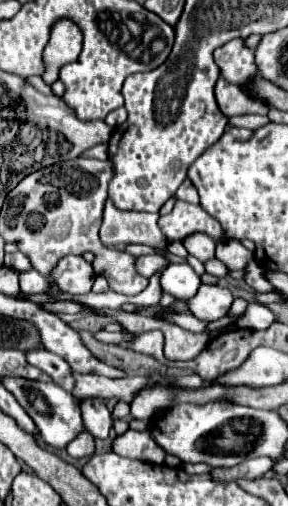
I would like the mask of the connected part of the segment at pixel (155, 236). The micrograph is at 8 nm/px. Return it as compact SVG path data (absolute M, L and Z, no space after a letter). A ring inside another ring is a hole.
M111 201L105 205L101 241L107 247L143 243L149 247L167 247L165 235L157 225L157 213L125 213L113 207Z

